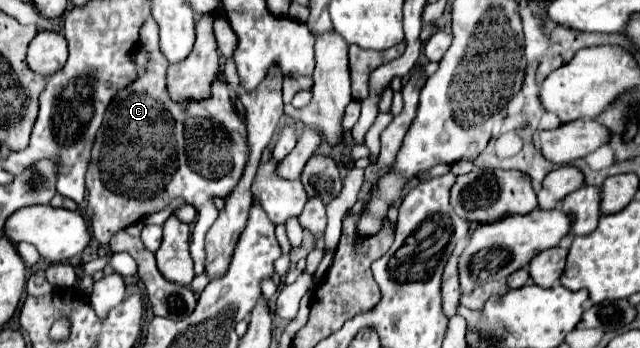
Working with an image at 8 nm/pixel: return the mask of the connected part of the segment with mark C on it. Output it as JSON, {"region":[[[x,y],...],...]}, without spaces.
{"region":[[[149,16],[141,26],[139,44],[143,50],[149,52],[149,62],[145,66],[145,72],[131,86],[123,88],[113,98],[113,102],[105,112],[103,124],[97,132],[97,140],[93,146],[89,170],[87,170],[85,218],[91,226],[95,240],[101,246],[109,246],[111,238],[119,230],[127,228],[133,222],[139,222],[147,214],[159,212],[169,204],[171,198],[181,196],[187,204],[197,208],[197,222],[194,224],[189,250],[195,262],[195,274],[201,274],[205,270],[205,260],[201,260],[201,248],[205,244],[205,234],[209,226],[215,222],[213,196],[225,198],[239,182],[239,176],[247,162],[249,150],[247,150],[245,124],[237,118],[229,90],[221,80],[213,82],[213,94],[207,100],[173,102],[169,98],[165,90],[165,72],[169,64],[165,56],[161,56],[159,52],[159,26],[153,20],[153,16]]]}

